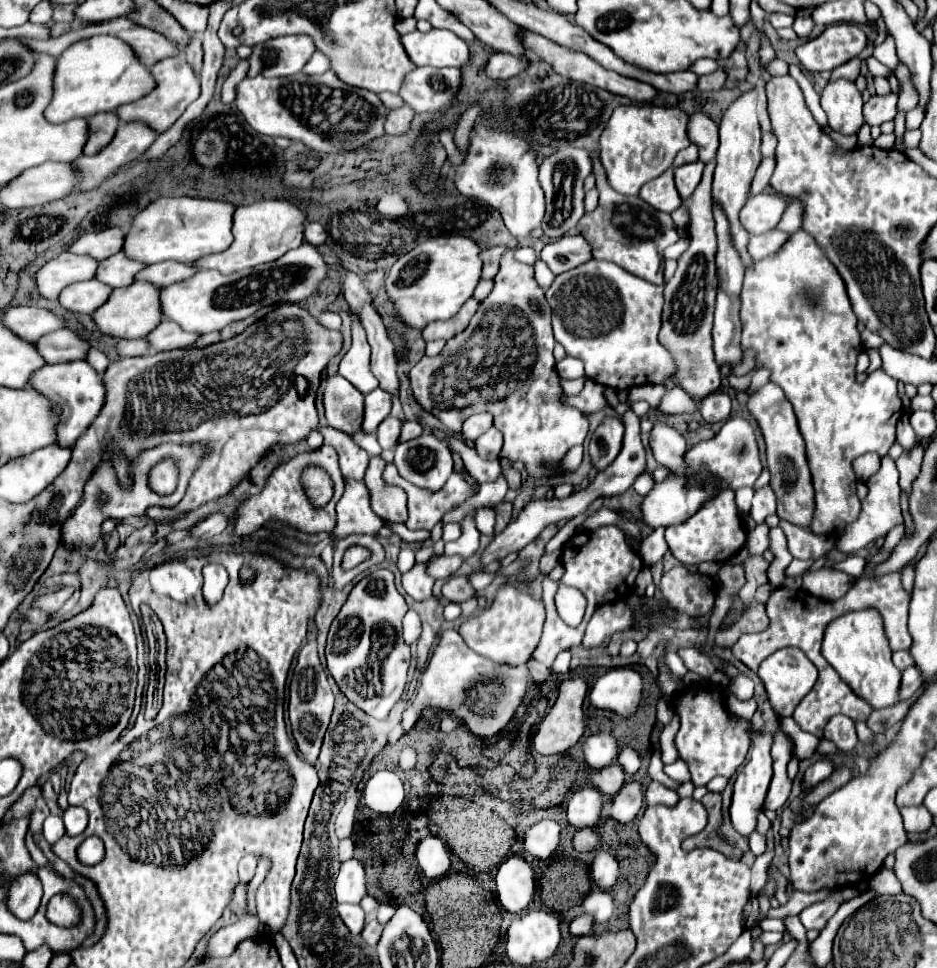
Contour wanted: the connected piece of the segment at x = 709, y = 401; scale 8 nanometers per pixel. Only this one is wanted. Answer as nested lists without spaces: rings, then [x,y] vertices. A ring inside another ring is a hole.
[[[711,393],[709,397],[703,399],[701,403],[701,417],[707,423],[717,423],[717,421],[725,421],[729,417],[731,411],[731,399],[725,393]]]

